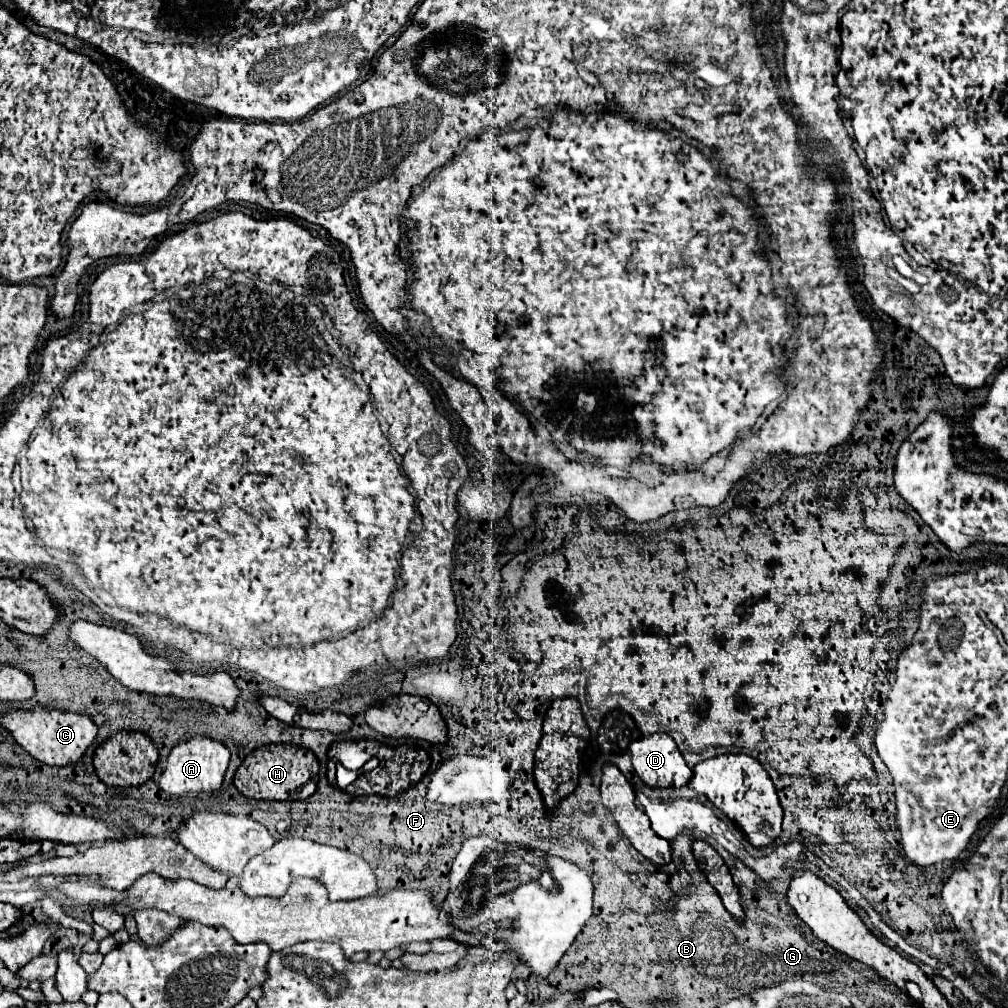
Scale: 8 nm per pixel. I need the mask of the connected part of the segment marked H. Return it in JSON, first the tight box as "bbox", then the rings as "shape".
{"bbox":[234,745,318,801],"shape":[[[292,745],[258,747],[250,755],[246,755],[244,763],[238,767],[234,785],[244,797],[252,799],[266,799],[266,801],[308,799],[318,789],[318,759],[314,757],[314,753]]]}

